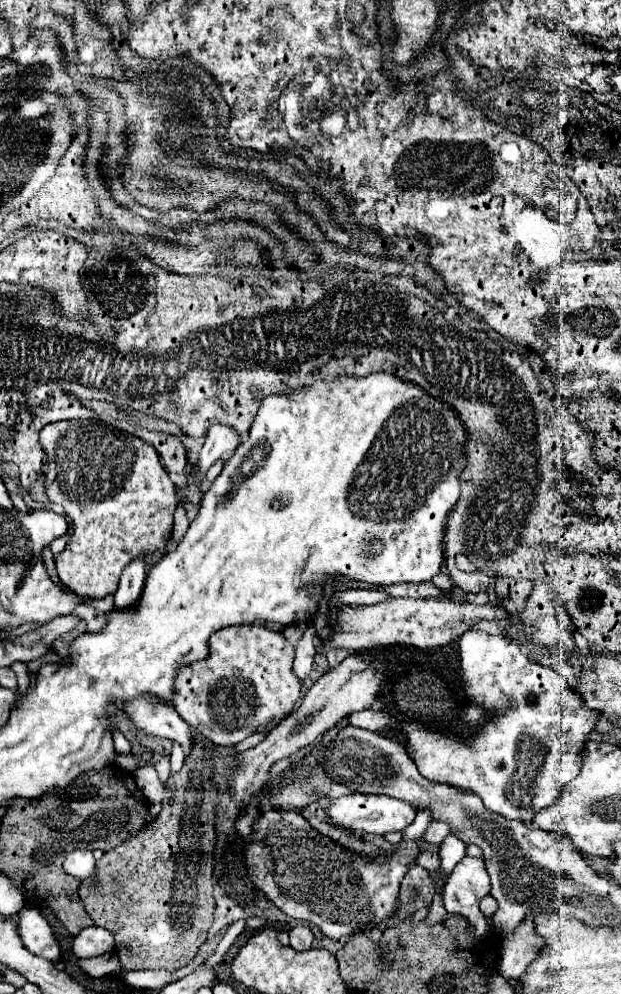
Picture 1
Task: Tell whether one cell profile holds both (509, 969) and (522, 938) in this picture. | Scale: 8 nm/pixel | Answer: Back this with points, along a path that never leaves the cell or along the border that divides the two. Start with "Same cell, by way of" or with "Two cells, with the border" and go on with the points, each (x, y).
Same cell, by way of (513, 953)

